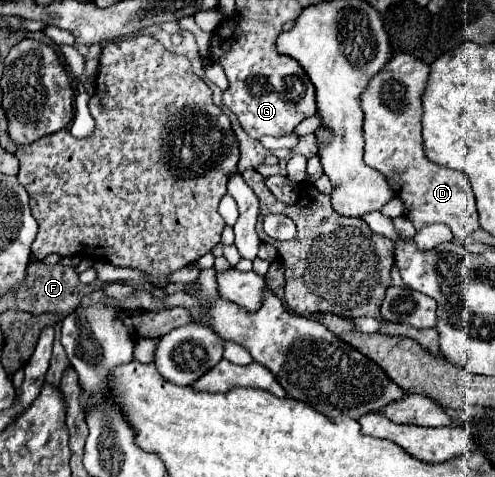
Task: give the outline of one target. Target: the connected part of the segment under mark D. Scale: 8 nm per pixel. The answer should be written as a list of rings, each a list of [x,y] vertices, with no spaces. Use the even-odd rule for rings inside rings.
[[[397,53],[383,71],[369,81],[361,103],[365,113],[365,163],[387,179],[395,197],[403,201],[407,209],[405,217],[415,225],[415,229],[443,223],[453,231],[455,241],[463,241],[479,229],[473,187],[463,173],[429,161],[423,151],[421,95],[429,73],[431,67],[427,63],[413,55]]]

